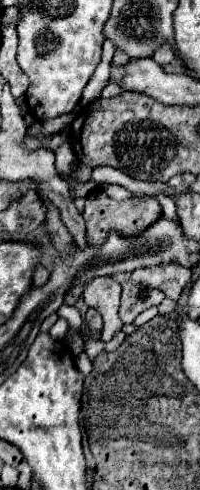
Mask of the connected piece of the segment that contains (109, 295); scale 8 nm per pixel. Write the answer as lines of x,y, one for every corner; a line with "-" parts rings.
97,277
93,283
87,283
83,289
83,299
87,307
97,309
103,315
103,331
101,339
109,341
115,331
123,327
117,311
119,311
119,297
121,297
121,285
111,277

